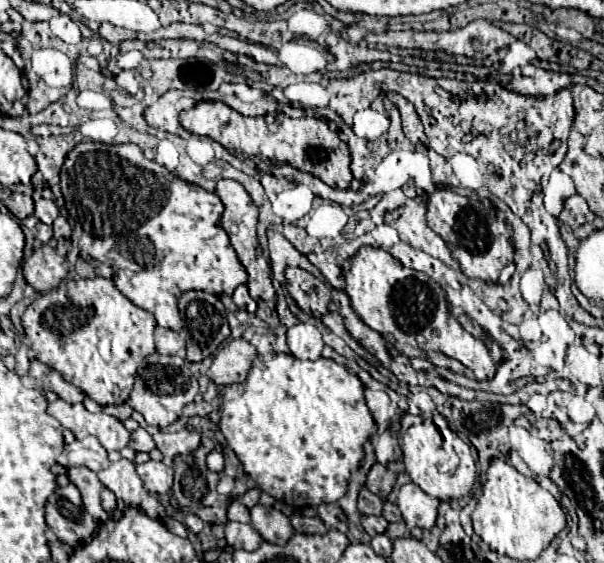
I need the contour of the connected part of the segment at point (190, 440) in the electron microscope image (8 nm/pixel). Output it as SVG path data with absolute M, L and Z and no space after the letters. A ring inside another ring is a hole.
M181 429L177 433L165 433L165 431L159 431L153 435L153 441L157 445L157 449L163 453L163 457L167 461L171 461L175 455L179 453L189 453L189 451L195 451L201 443L201 437L199 433L193 429Z

